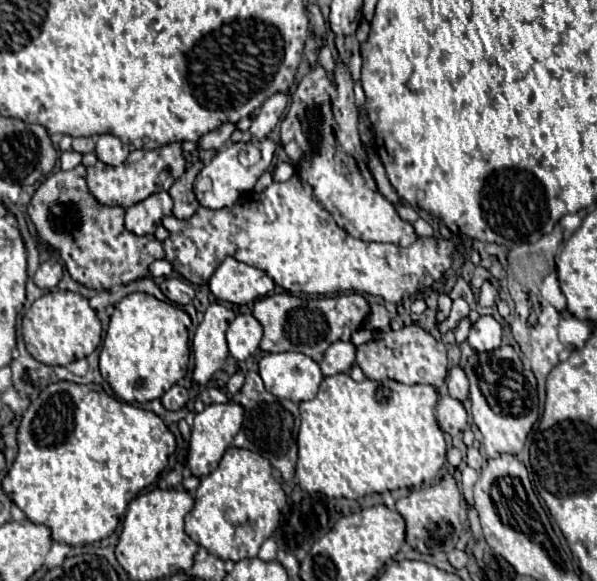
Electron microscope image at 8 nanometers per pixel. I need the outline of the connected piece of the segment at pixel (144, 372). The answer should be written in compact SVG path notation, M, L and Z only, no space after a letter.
M147 293L123 297L111 315L111 323L99 355L99 369L111 389L127 403L147 403L159 399L183 379L189 365L189 315Z

